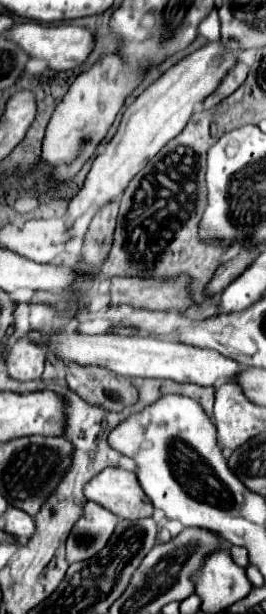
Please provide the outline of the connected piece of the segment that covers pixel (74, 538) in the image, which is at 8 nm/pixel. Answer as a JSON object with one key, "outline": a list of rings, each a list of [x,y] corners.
{"outline":[[[87,501],[81,519],[73,525],[67,537],[67,561],[85,561],[95,557],[111,537],[119,517],[105,507]]]}

